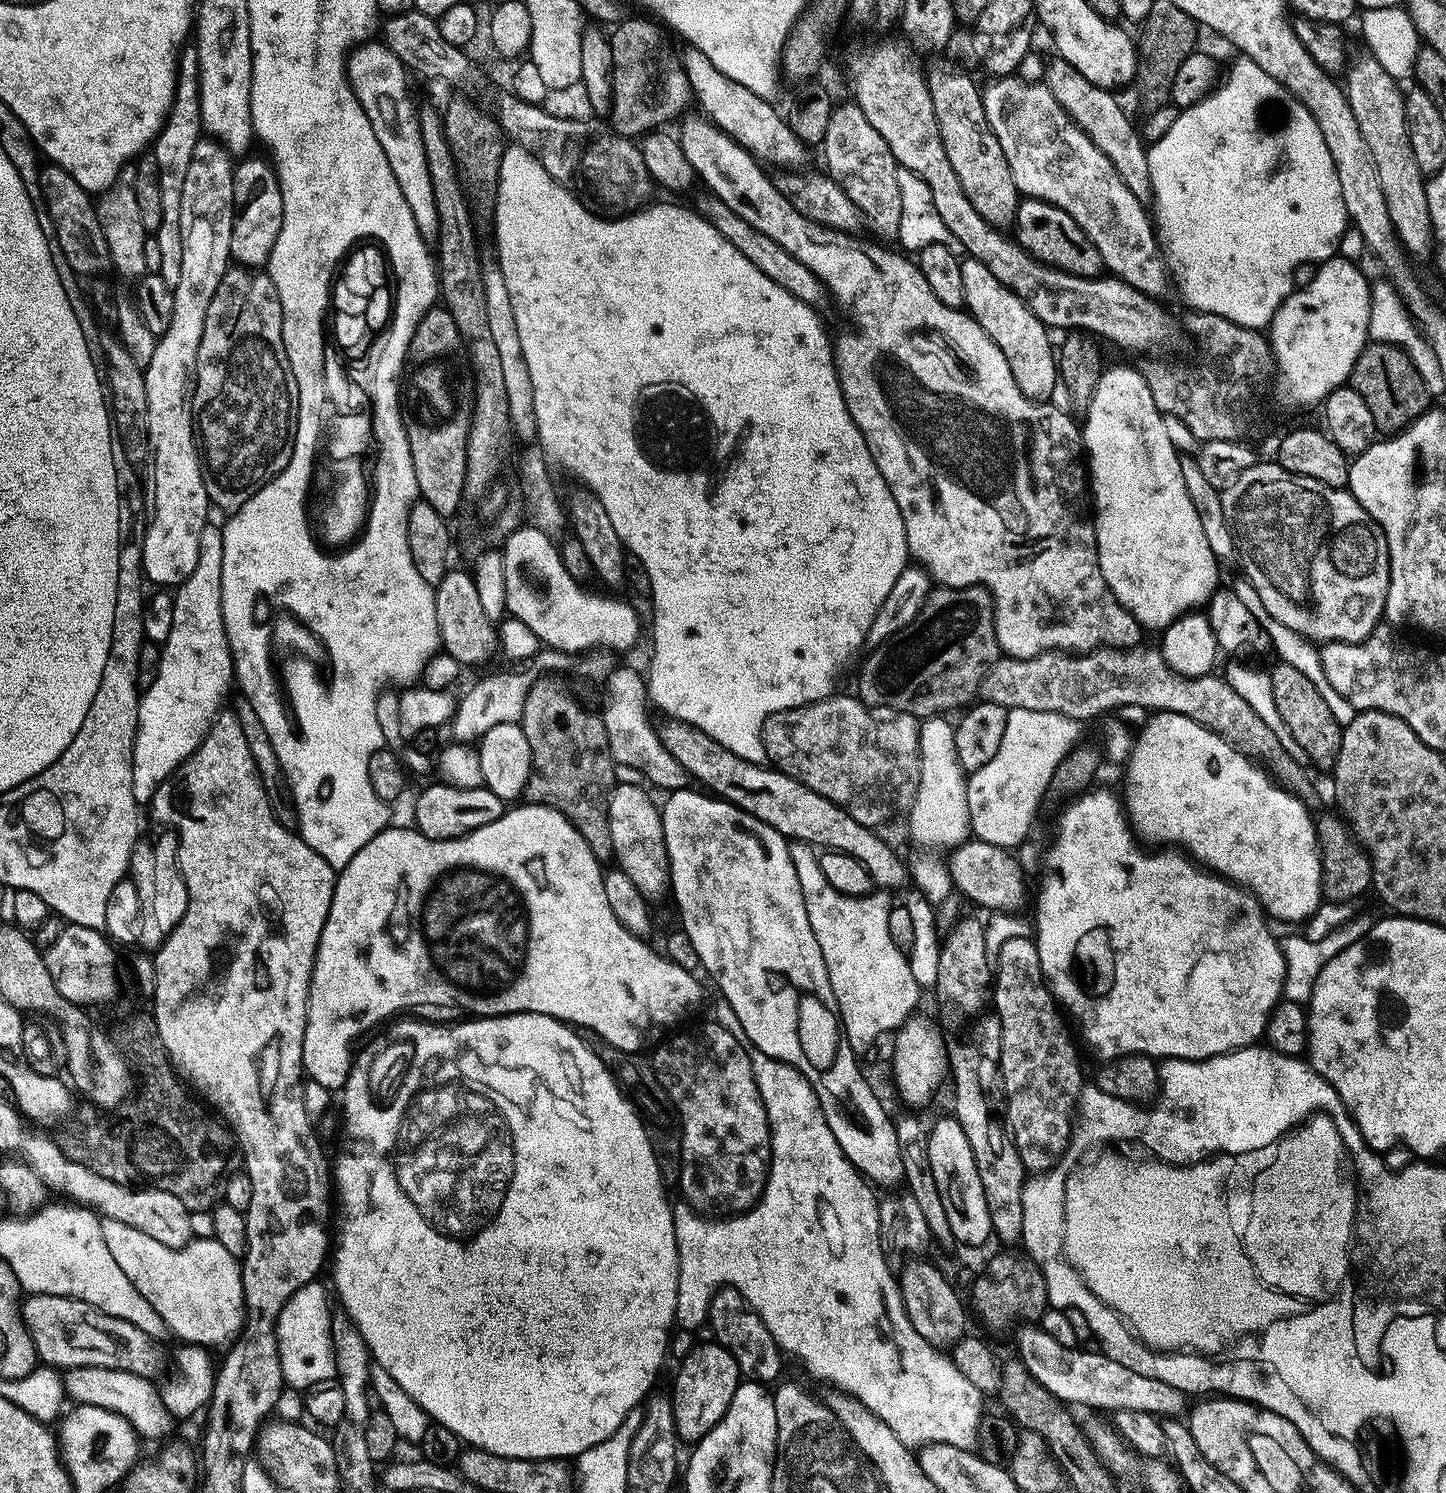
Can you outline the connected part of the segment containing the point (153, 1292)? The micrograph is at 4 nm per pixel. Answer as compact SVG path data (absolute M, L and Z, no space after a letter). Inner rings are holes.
M101 1219L102 1238L106 1241L110 1255L114 1257L114 1262L122 1266L122 1274L130 1278L130 1282L158 1310L158 1314L166 1322L166 1326L172 1331L173 1337L185 1345L210 1344L227 1345L244 1327L244 1287L242 1286L242 1264L237 1257L230 1254L225 1246L222 1246L215 1238L209 1240L199 1240L193 1238L184 1248L171 1249L160 1242L154 1241L147 1234L142 1234L141 1230L136 1230L133 1226L128 1226L124 1222L113 1219Z

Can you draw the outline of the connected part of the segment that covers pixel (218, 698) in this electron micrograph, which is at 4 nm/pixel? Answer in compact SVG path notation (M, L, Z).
M210 522L202 530L198 566L194 574L175 589L172 625L160 652L160 665L148 689L143 689L138 706L136 741L132 751L134 798L144 806L160 784L198 750L208 727L225 707L224 695L233 687L232 651L228 648L222 622L223 531Z

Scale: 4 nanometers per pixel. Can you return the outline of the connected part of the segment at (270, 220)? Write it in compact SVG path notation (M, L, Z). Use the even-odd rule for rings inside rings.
M244 158L235 165L232 173L236 217L232 219L230 250L232 260L249 270L260 270L267 265L270 250L282 230L282 190L269 161ZM241 163L241 164L240 164Z

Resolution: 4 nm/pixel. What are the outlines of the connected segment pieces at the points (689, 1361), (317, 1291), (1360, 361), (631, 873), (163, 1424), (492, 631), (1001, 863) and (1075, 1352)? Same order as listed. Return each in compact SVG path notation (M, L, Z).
M709 1342L692 1348L684 1356L676 1381L672 1384L670 1399L673 1410L673 1426L681 1441L698 1442L726 1414L734 1398L734 1390L742 1382L740 1367L734 1362L734 1354L721 1344Z
M315 1280L304 1284L284 1304L276 1320L279 1362L287 1387L307 1390L320 1381L336 1376L336 1354L333 1350L330 1302L325 1288Z
M1365 344L1350 369L1350 376L1350 386L1358 390L1358 394L1362 394L1362 399L1374 418L1377 433L1399 434L1423 412L1429 411L1430 393L1424 385L1424 379L1418 374L1408 353L1403 348L1397 348L1395 344Z
M617 783L608 797L608 817L612 834L612 852L619 871L625 872L645 898L669 891L668 851L664 841L661 809L644 793L641 785Z
M83 1366L81 1368L71 1368L63 1377L63 1384L65 1395L74 1400L73 1403L77 1405L92 1405L98 1406L100 1409L106 1409L108 1412L117 1413L131 1424L135 1429L137 1435L146 1438L160 1438L166 1435L172 1428L174 1428L174 1418L163 1404L161 1391L155 1388L156 1385L151 1379L138 1377L126 1371L119 1371L117 1369L106 1369L104 1367Z
M448 571L442 582L435 585L435 590L440 639L445 653L454 657L461 666L467 666L480 664L498 652L497 625L493 617L486 614L482 598L478 594L478 586L467 571L465 573Z
M977 838L969 839L961 846L953 849L948 858L949 874L952 877L953 885L974 903L988 908L990 912L1005 912L1015 913L1018 912L1023 904L1024 899L1028 896L1028 884L1024 881L1024 870L1019 860L1014 856L1016 855L1009 849L1000 848L992 845L986 841Z
M1024 1326L1017 1332L1020 1332L1016 1336L1019 1360L1042 1387L1050 1390L1050 1394L1057 1396L1065 1405L1101 1408L1109 1414L1140 1411L1157 1418L1180 1418L1185 1415L1184 1396L1173 1381L1146 1378L1146 1374L1129 1370L1122 1366L1122 1362L1114 1362L1114 1358L1099 1350L1083 1352L1080 1346L1062 1346L1062 1342L1054 1342L1054 1338L1050 1338L1050 1334L1046 1334L1039 1326Z

